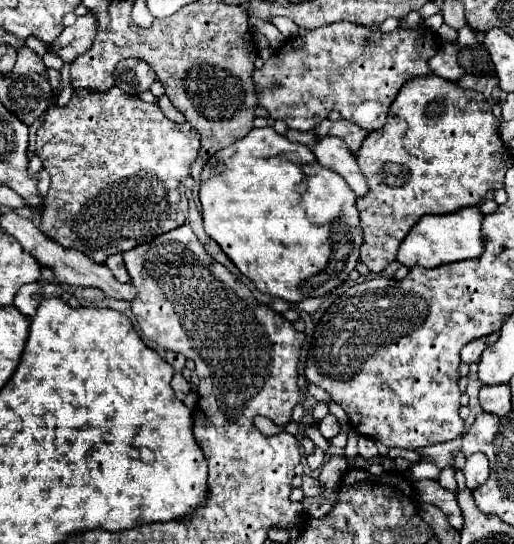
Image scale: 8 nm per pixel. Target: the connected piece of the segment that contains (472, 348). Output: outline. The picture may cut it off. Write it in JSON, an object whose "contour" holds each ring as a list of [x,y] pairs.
{"contour":[[[498,332],[488,334],[488,336],[482,336],[482,338],[476,338],[476,340],[468,342],[468,344],[462,348],[462,352],[460,352],[462,362],[466,362],[466,364],[478,362],[478,360],[480,360],[480,354],[482,354],[482,352],[492,344],[492,342],[496,342],[496,340],[498,340]]]}

